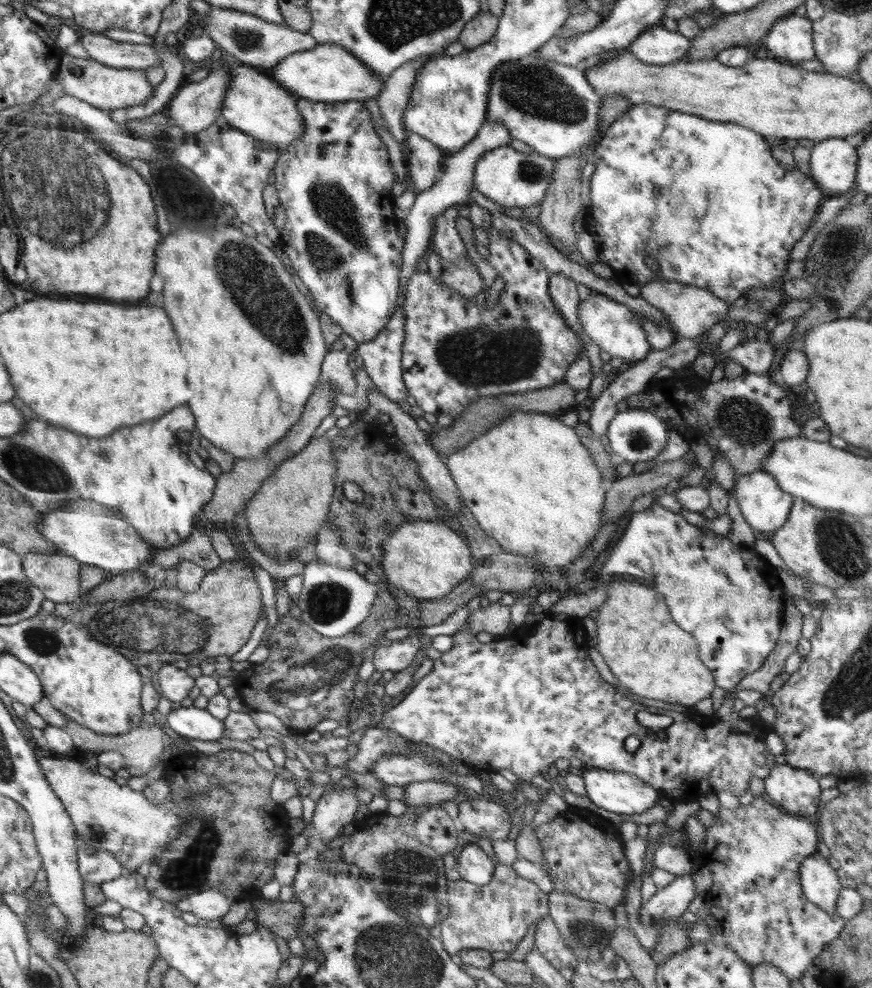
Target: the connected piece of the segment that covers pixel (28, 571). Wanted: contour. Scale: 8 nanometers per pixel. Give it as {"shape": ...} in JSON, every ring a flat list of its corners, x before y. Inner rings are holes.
{"shape":[[29,552,22,556,26,578,53,603,80,600,80,563,66,553]]}

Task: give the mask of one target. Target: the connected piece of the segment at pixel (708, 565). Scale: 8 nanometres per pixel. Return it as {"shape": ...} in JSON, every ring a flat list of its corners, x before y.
{"shape":[[653,504,652,508,646,509,642,512,633,512,632,517,629,519,629,525,626,525,625,533,622,534,620,541,616,543,613,550,609,553,608,560,603,565,603,572,605,576,613,576,616,574,618,577,626,574,642,578,645,585,651,587,658,595,660,595,664,603,667,604,671,619,686,632,690,632,698,641,698,650,700,660,704,666,712,673,715,686,724,688,726,691,731,691,746,675,756,672,761,669,762,665,766,662,768,655,773,651,783,623,783,610,785,609,784,587,778,580,779,571,771,567,760,554,755,552,751,547,743,547,734,544,728,540,725,535,717,535,714,532,703,532,697,526,690,525,682,517,682,513,674,513,674,510,666,509,666,506,660,504]]}

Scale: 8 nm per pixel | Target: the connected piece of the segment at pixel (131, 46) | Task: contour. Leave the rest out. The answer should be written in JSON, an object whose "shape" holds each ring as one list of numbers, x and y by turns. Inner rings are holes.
{"shape":[[90,30,78,39,88,51,90,59,101,62,106,66,123,69,145,69,154,65,165,66,165,63,161,62,158,53,150,45,120,42,110,39,103,33,92,34]]}

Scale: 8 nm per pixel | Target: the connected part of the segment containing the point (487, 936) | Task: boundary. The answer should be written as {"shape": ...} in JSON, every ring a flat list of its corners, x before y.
{"shape":[[482,837,476,842,495,865,492,881,484,886,459,880,447,881,449,913,438,925,442,930,440,940,448,954,454,955,466,949,512,952,522,941,528,927,548,916,549,895,536,883,519,876,512,866,502,864,495,856,492,842]]}

